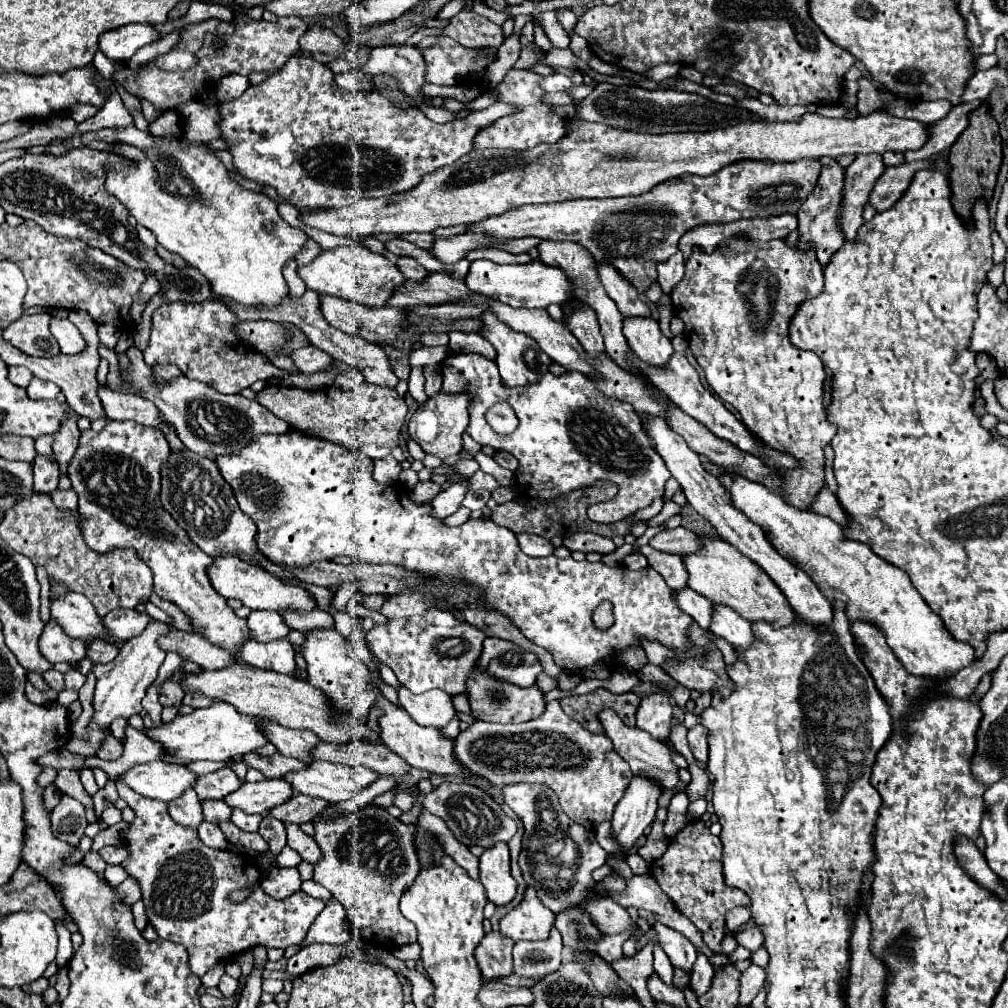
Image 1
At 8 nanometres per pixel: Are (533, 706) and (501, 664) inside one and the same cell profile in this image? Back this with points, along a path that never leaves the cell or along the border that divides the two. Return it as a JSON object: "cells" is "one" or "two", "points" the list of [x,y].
{"cells":"two","points":[[476,667],[478,671],[487,673],[504,683],[523,688],[535,685]]}

